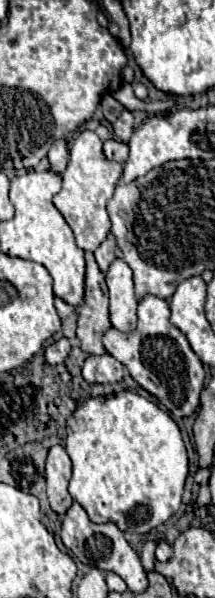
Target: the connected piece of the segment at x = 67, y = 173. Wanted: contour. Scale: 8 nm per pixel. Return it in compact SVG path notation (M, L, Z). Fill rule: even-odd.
M82 130L70 146L68 168L62 174L62 190L54 196L54 206L60 210L60 214L72 228L76 236L76 244L86 252L88 250L94 252L110 232L106 202L112 198L120 176L122 176L122 166L104 156L102 140L96 136L96 132Z

